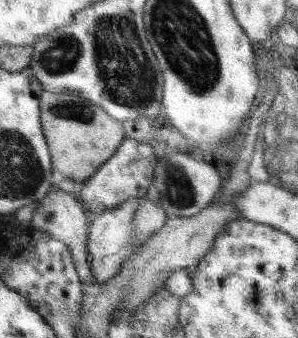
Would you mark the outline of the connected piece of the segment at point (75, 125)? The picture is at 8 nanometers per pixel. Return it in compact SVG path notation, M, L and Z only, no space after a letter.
M42 91L40 99L41 126L47 140L52 169L73 180L84 183L103 165L125 139L123 125L112 119L91 100L70 93Z

